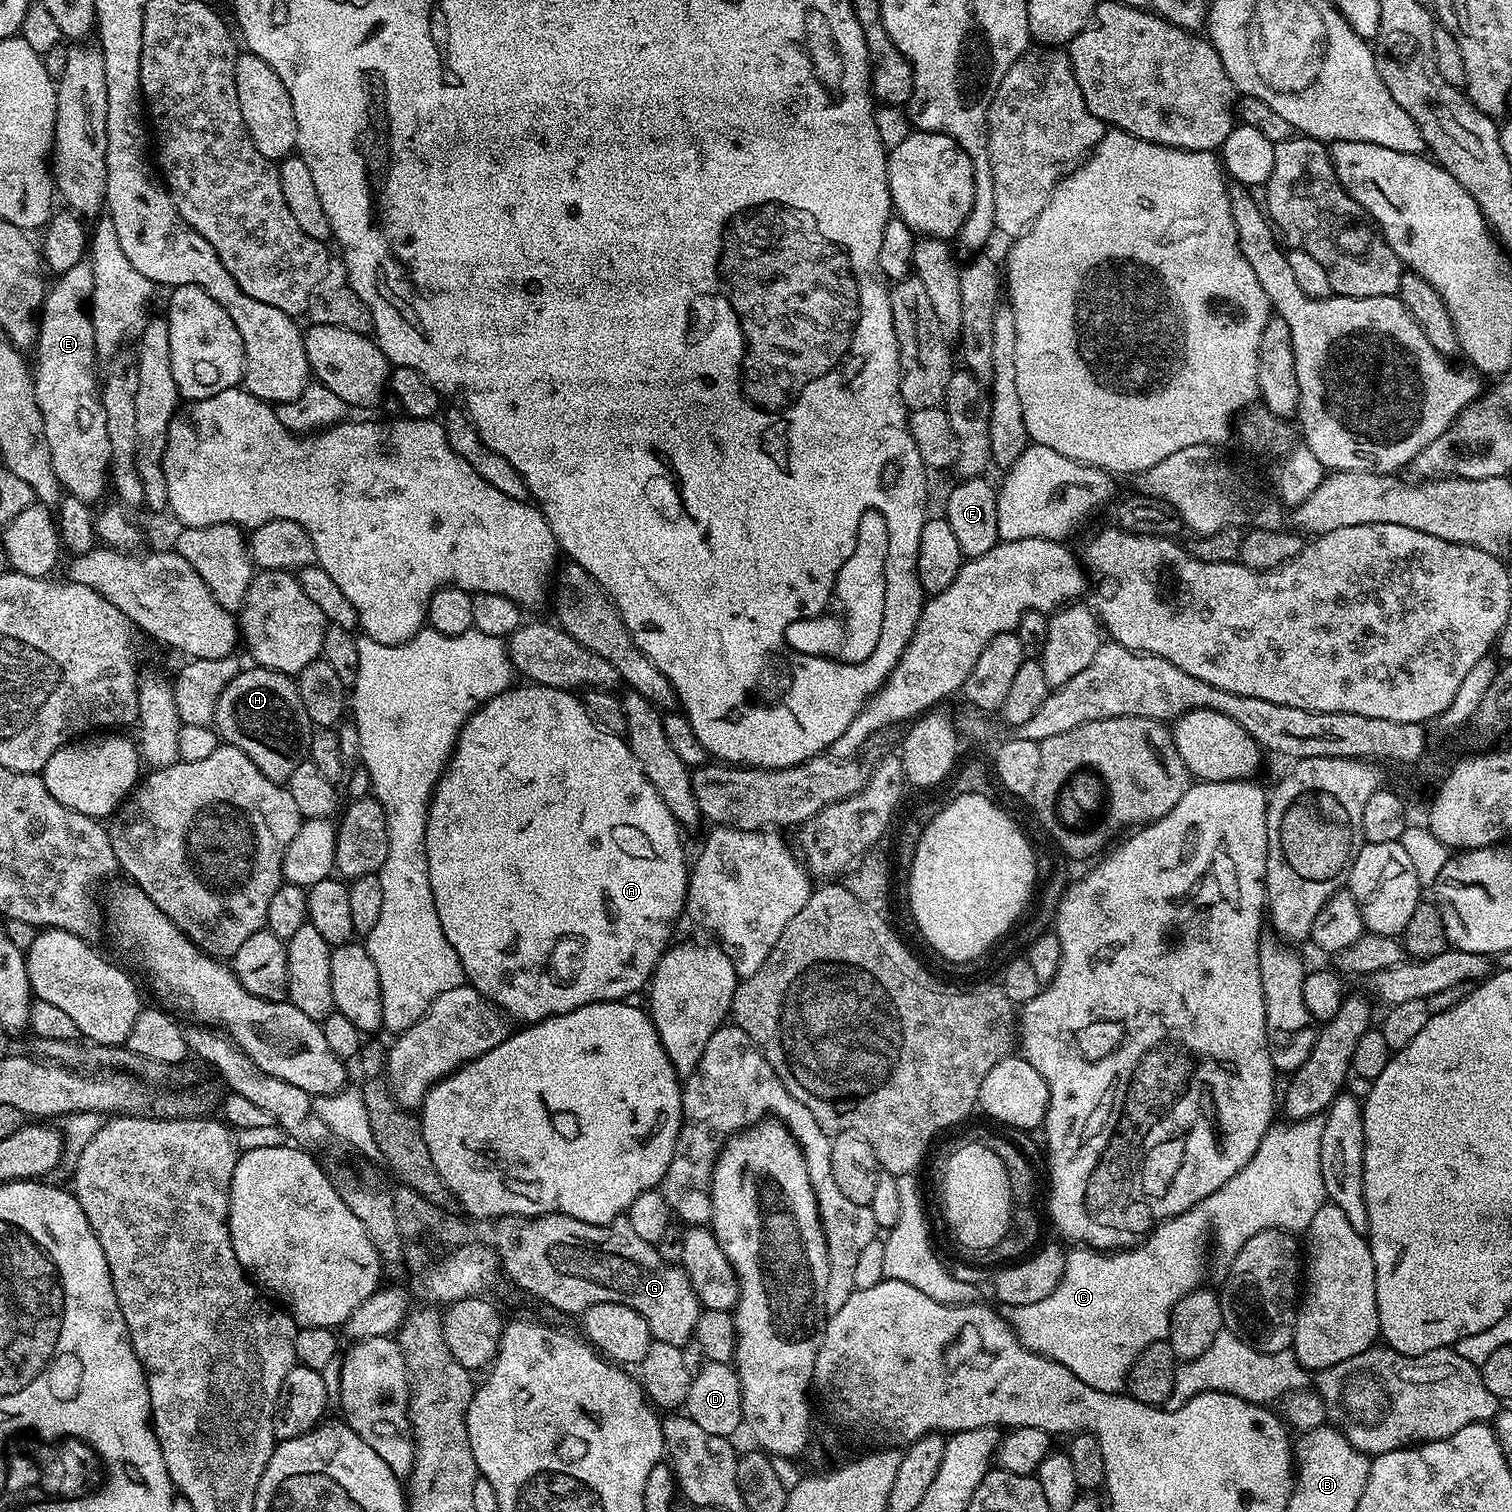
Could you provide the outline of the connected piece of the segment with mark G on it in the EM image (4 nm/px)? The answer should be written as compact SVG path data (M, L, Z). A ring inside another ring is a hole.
M551 1212L548 1216L501 1216L494 1227L491 1243L502 1272L522 1291L537 1296L542 1303L560 1312L583 1314L595 1304L618 1302L638 1310L638 1314L646 1318L653 1340L684 1346L687 1340L693 1339L702 1305L688 1284L688 1275L675 1263L667 1264L660 1257L661 1249L657 1245L638 1238L627 1218L617 1218L609 1224L591 1224L573 1216L564 1216L561 1212Z

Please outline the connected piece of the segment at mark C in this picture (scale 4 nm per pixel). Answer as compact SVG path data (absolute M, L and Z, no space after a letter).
M1312 1116L1308 1120L1292 1120L1277 1123L1269 1128L1254 1158L1234 1174L1214 1194L1198 1202L1190 1210L1169 1220L1161 1220L1143 1241L1131 1248L1098 1252L1094 1248L1073 1247L1064 1261L1064 1277L1046 1298L1030 1302L1030 1306L1012 1308L1010 1323L1018 1339L1032 1352L1064 1364L1086 1386L1103 1392L1118 1392L1125 1387L1128 1371L1146 1346L1165 1339L1168 1323L1174 1306L1188 1292L1201 1287L1204 1276L1204 1255L1208 1252L1208 1235L1216 1235L1216 1244L1228 1258L1254 1234L1267 1228L1282 1228L1293 1234L1303 1233L1310 1226L1310 1218L1326 1202L1322 1182L1322 1158L1320 1139L1322 1138L1323 1119Z

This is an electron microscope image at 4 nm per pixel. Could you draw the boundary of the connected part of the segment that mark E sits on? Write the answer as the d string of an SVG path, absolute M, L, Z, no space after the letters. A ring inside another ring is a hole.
M80 261L55 280L40 307L34 342L35 400L42 411L51 465L61 487L67 495L94 504L108 488L112 451L106 429L105 406L100 398L100 384L91 366L96 359L96 334L85 304L93 290L91 263Z

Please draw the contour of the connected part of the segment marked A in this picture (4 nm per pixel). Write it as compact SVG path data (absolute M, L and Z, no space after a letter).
M531 682L521 685L521 688L513 686L490 698L465 722L456 739L452 759L445 766L428 803L426 862L438 922L442 922L442 934L446 934L450 946L454 946L454 954L458 954L467 983L478 989L490 1004L496 1005L505 1017L513 1021L524 1020L520 1022L530 1025L587 1004L632 998L643 984L645 987L670 947L676 919L685 911L690 868L687 863L684 865L681 825L670 814L666 802L662 802L658 790L654 790L654 782L650 782L642 766L638 766L638 758L634 758L627 739L599 728L584 709L579 695L563 688Z

